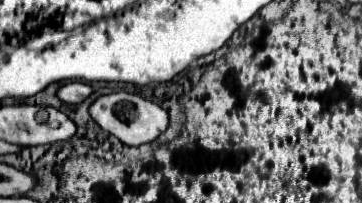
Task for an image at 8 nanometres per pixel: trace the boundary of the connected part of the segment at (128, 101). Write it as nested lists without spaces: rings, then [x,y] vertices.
[[[119,91],[119,93],[97,97],[91,103],[91,107],[89,107],[89,115],[93,117],[93,121],[103,131],[115,135],[121,143],[131,145],[131,147],[137,147],[137,145],[143,145],[143,143],[153,141],[169,125],[169,117],[167,117],[167,111],[165,109],[161,109],[155,103],[151,103],[149,99],[143,99],[143,97],[139,97],[135,93],[127,93],[127,91]]]

